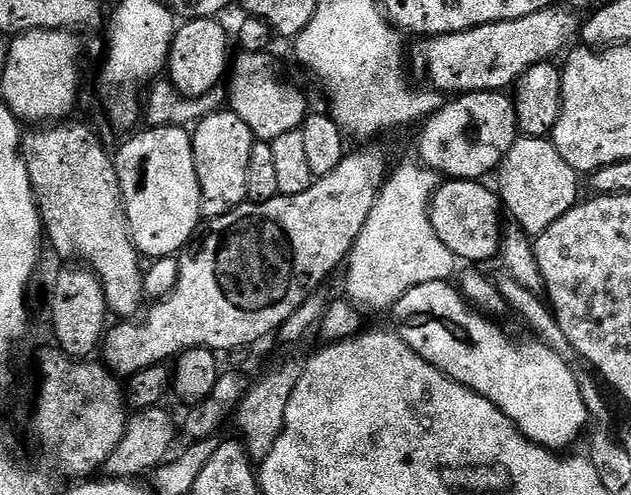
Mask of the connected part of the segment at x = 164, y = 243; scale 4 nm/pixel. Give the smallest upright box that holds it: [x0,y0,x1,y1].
[114,126,204,259]

